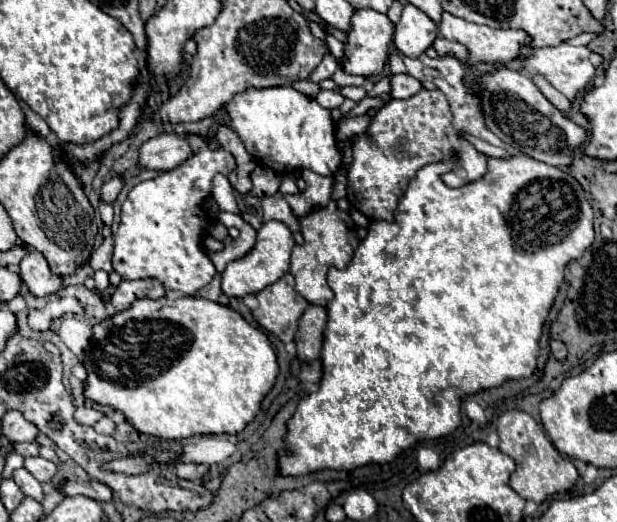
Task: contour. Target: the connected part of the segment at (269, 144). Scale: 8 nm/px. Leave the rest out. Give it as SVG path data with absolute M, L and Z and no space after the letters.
M292 86L282 88L248 88L226 104L232 128L240 136L246 150L254 160L286 174L294 170L314 170L322 176L332 176L342 164L342 156L336 146L336 124L330 110L322 108L314 98L294 90Z

